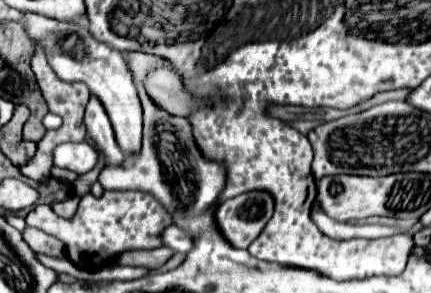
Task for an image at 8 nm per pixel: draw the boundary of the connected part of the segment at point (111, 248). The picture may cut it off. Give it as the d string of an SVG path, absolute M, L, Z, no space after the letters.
M104 192L102 198L86 194L78 206L78 212L70 220L62 220L50 206L34 206L28 214L28 226L44 230L46 234L66 244L66 254L76 266L96 270L100 264L118 258L124 250L150 250L158 248L162 230L170 224L170 214L160 208L160 202L150 194L128 192Z

